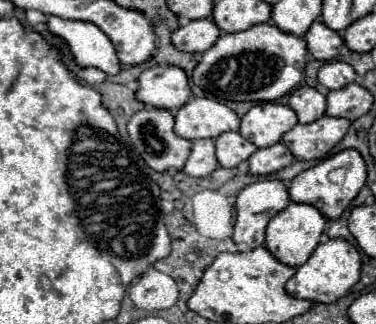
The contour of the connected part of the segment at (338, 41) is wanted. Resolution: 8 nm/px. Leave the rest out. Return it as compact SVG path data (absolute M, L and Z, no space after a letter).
M316 20L308 28L304 40L306 40L308 50L312 52L312 56L316 60L322 60L322 62L336 58L338 52L340 52L340 48L344 46L344 38L336 30L328 28L322 20Z

